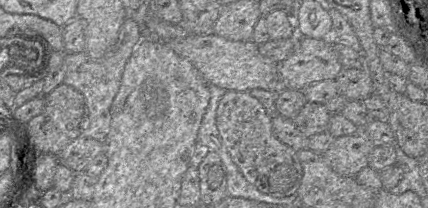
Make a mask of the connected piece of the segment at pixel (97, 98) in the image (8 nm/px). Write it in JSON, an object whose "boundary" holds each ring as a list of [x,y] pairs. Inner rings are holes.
{"boundary":[[[126,18],[115,45],[102,57],[93,59],[83,51],[65,53],[64,83],[80,91],[86,102],[86,114],[81,123],[81,136],[104,142],[111,125],[111,106],[121,86],[125,65],[141,41],[141,30],[136,21]]]}

